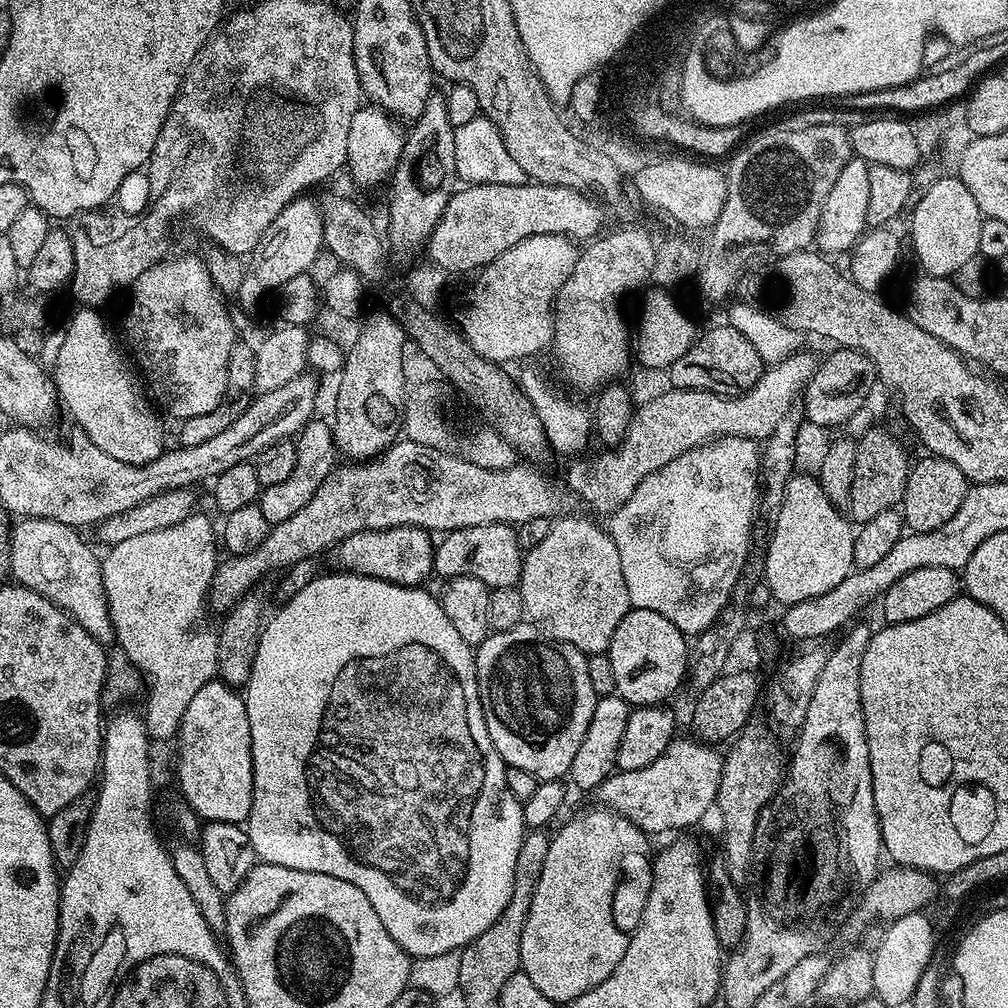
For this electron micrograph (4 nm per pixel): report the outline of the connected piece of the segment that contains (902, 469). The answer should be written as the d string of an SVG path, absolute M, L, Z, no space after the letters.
M869 430L856 440L854 480L850 482L850 498L846 512L857 525L870 522L870 518L882 514L882 510L896 508L904 499L908 481L910 459L904 454L903 448L888 433L876 431Z

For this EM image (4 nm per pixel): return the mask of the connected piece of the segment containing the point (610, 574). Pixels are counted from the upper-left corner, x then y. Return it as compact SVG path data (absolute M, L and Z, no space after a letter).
M564 516L553 523L550 534L546 534L538 546L527 549L523 561L518 587L527 619L543 629L551 639L574 646L582 653L607 653L614 630L618 630L618 622L622 622L622 618L630 611L626 578L622 574L618 546L612 541L611 535L580 516Z

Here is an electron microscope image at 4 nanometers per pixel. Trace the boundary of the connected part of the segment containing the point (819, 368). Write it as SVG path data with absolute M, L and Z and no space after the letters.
M837 347L825 360L816 365L814 374L802 389L803 419L820 428L836 428L847 425L859 408L865 407L868 387L874 384L874 369L866 353L856 348Z

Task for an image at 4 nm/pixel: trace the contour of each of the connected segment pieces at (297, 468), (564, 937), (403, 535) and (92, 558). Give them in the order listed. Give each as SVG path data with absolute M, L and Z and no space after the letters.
M319 418L309 420L295 437L294 463L286 479L278 482L278 486L270 486L261 491L258 503L262 514L266 514L268 525L281 524L286 522L286 518L294 518L294 514L298 514L298 510L302 510L302 506L306 506L306 502L314 498L318 486L322 486L324 479L334 471L332 462L337 458L329 421Z
M596 806L593 812L574 817L561 828L557 836L551 837L550 850L546 850L542 874L536 883L530 914L522 930L520 967L530 982L534 982L534 986L538 986L538 990L542 990L542 994L546 994L546 998L553 1000L557 1006L567 1006L574 998L610 978L618 962L622 962L630 936L616 925L612 899L616 896L624 863L635 852L646 851L648 840L649 837L638 826L634 826L634 822L603 806Z
M402 524L393 528L370 528L365 532L354 532L335 545L337 569L357 576L373 576L375 580L388 580L392 584L403 584L406 588L423 585L424 579L433 575L436 567L436 544L433 533L427 528L413 524Z
M44 515L35 518L20 518L11 525L11 540L9 542L9 564L11 566L11 579L15 583L32 588L38 594L42 594L50 602L58 605L62 611L68 613L73 620L82 626L89 634L102 645L113 643L112 619L108 609L108 599L104 596L104 580L100 577L101 557L92 553L92 548L80 537L77 529L69 524L63 524L57 520L47 520Z

